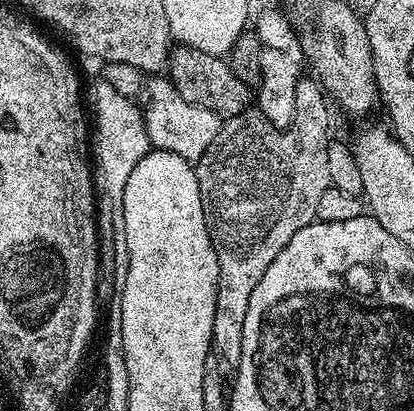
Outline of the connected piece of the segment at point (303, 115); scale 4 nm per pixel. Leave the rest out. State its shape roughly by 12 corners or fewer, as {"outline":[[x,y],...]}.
{"outline":[[331,105],[247,110],[194,164],[218,263],[212,348],[242,353],[264,270],[332,186]]}

